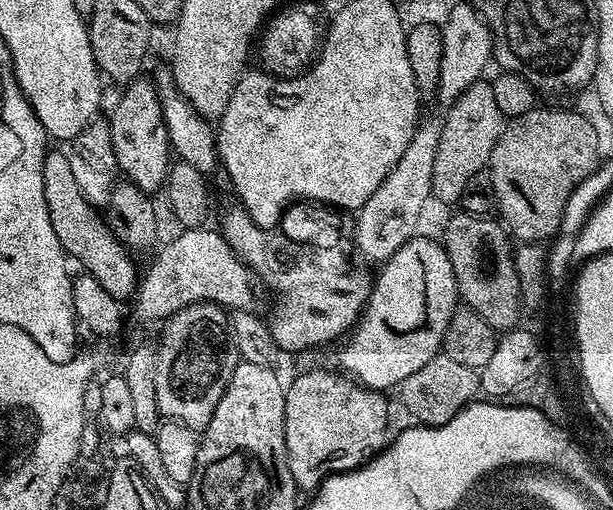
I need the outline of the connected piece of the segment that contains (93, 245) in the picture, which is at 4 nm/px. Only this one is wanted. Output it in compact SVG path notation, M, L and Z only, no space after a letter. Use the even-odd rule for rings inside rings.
M48 150L43 156L43 188L45 189L45 205L49 209L49 221L53 221L53 233L57 233L57 241L61 241L63 250L67 252L72 260L79 259L79 263L86 274L91 275L115 299L127 301L134 296L136 288L140 284L140 272L135 272L135 263L132 252L124 247L120 241L107 226L104 216L96 208L92 207L83 199L81 189L77 189L77 181L73 181L73 173L69 169L69 161L66 154L61 150ZM119 270L123 270L123 279L115 279L119 275Z

